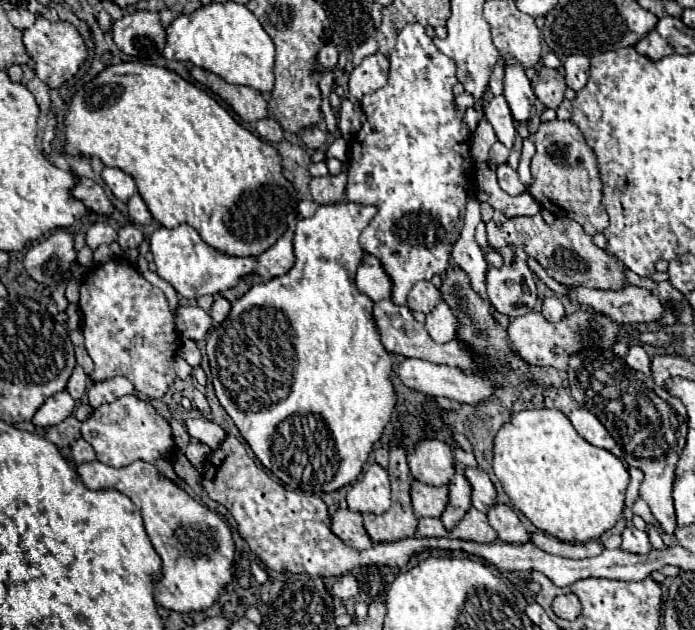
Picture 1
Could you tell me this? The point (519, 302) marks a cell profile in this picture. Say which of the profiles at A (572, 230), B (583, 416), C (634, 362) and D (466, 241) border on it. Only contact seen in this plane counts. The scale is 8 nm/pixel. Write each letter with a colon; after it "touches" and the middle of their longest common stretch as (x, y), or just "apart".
A: touches (516, 245)
B: apart
C: apart
D: touches (485, 286)

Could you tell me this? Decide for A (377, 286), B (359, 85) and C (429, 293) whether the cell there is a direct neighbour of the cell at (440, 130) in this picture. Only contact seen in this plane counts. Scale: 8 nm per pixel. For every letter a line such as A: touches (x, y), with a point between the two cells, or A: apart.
A: touches (383, 269)
B: touches (383, 86)
C: touches (412, 287)

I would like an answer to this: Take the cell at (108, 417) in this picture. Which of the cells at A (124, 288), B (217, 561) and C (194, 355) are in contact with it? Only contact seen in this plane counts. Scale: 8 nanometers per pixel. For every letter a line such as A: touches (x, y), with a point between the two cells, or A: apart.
A: touches (144, 398)
B: touches (133, 462)
C: apart

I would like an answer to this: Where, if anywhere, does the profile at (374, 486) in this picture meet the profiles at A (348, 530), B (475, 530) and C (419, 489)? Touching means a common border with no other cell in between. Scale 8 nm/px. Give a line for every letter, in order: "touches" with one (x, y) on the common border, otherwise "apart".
A: touches (353, 510)
B: apart
C: apart

